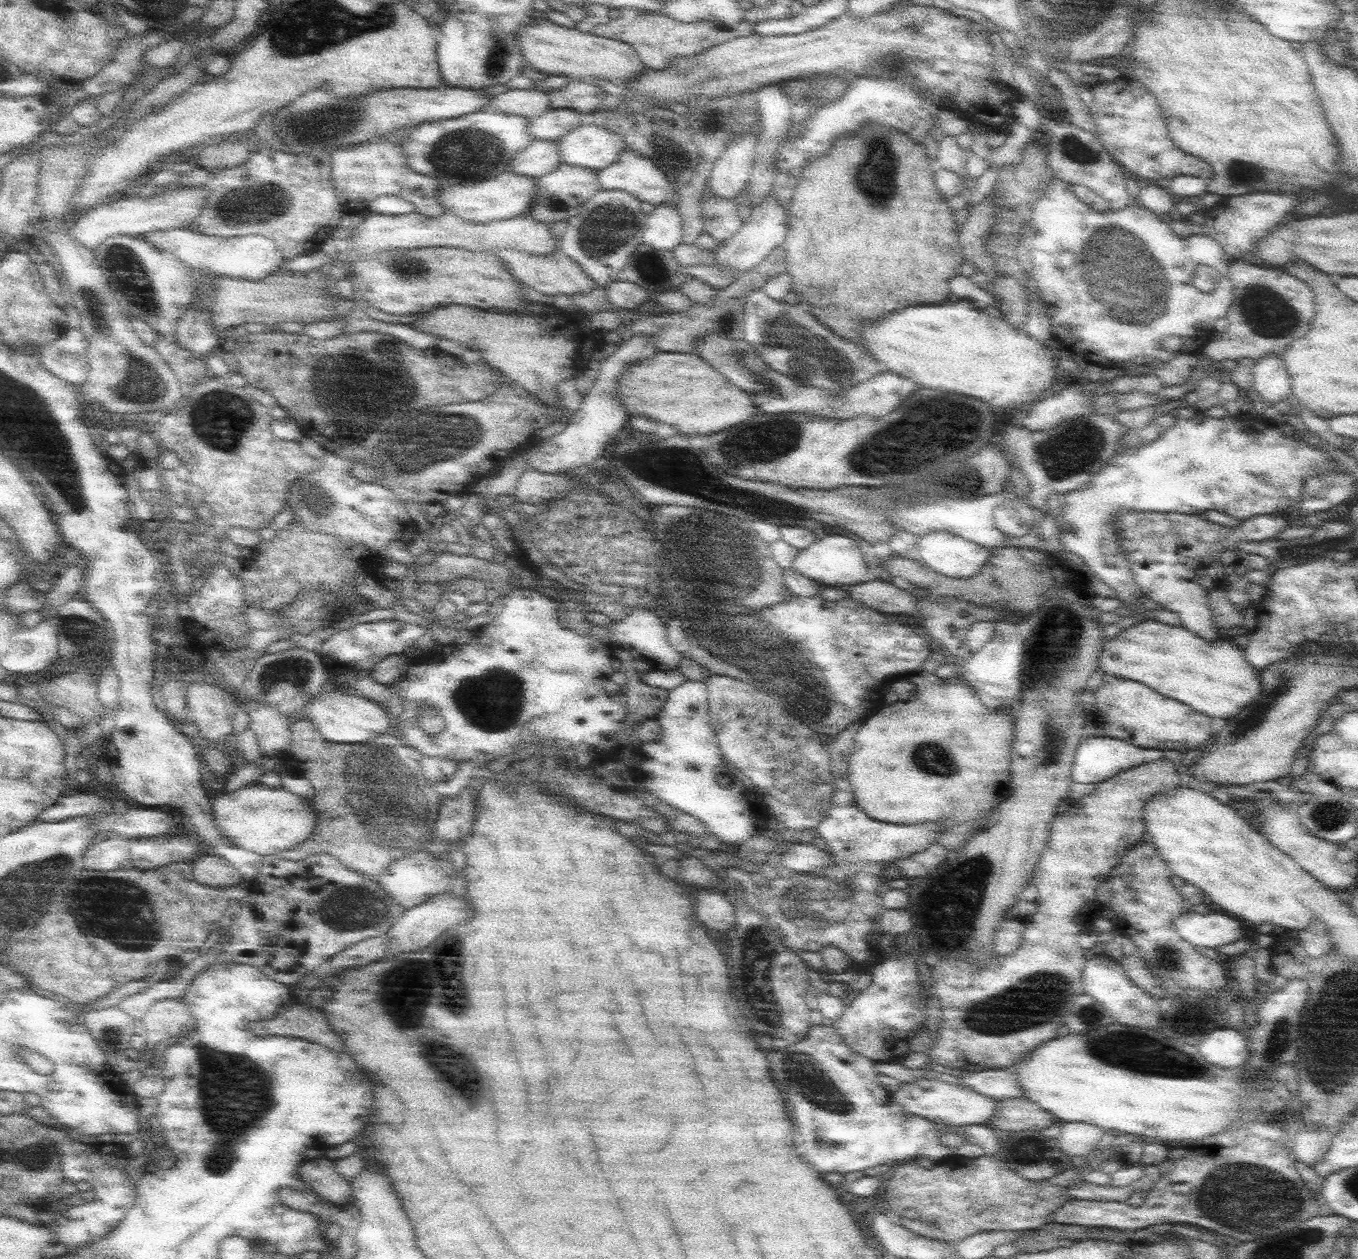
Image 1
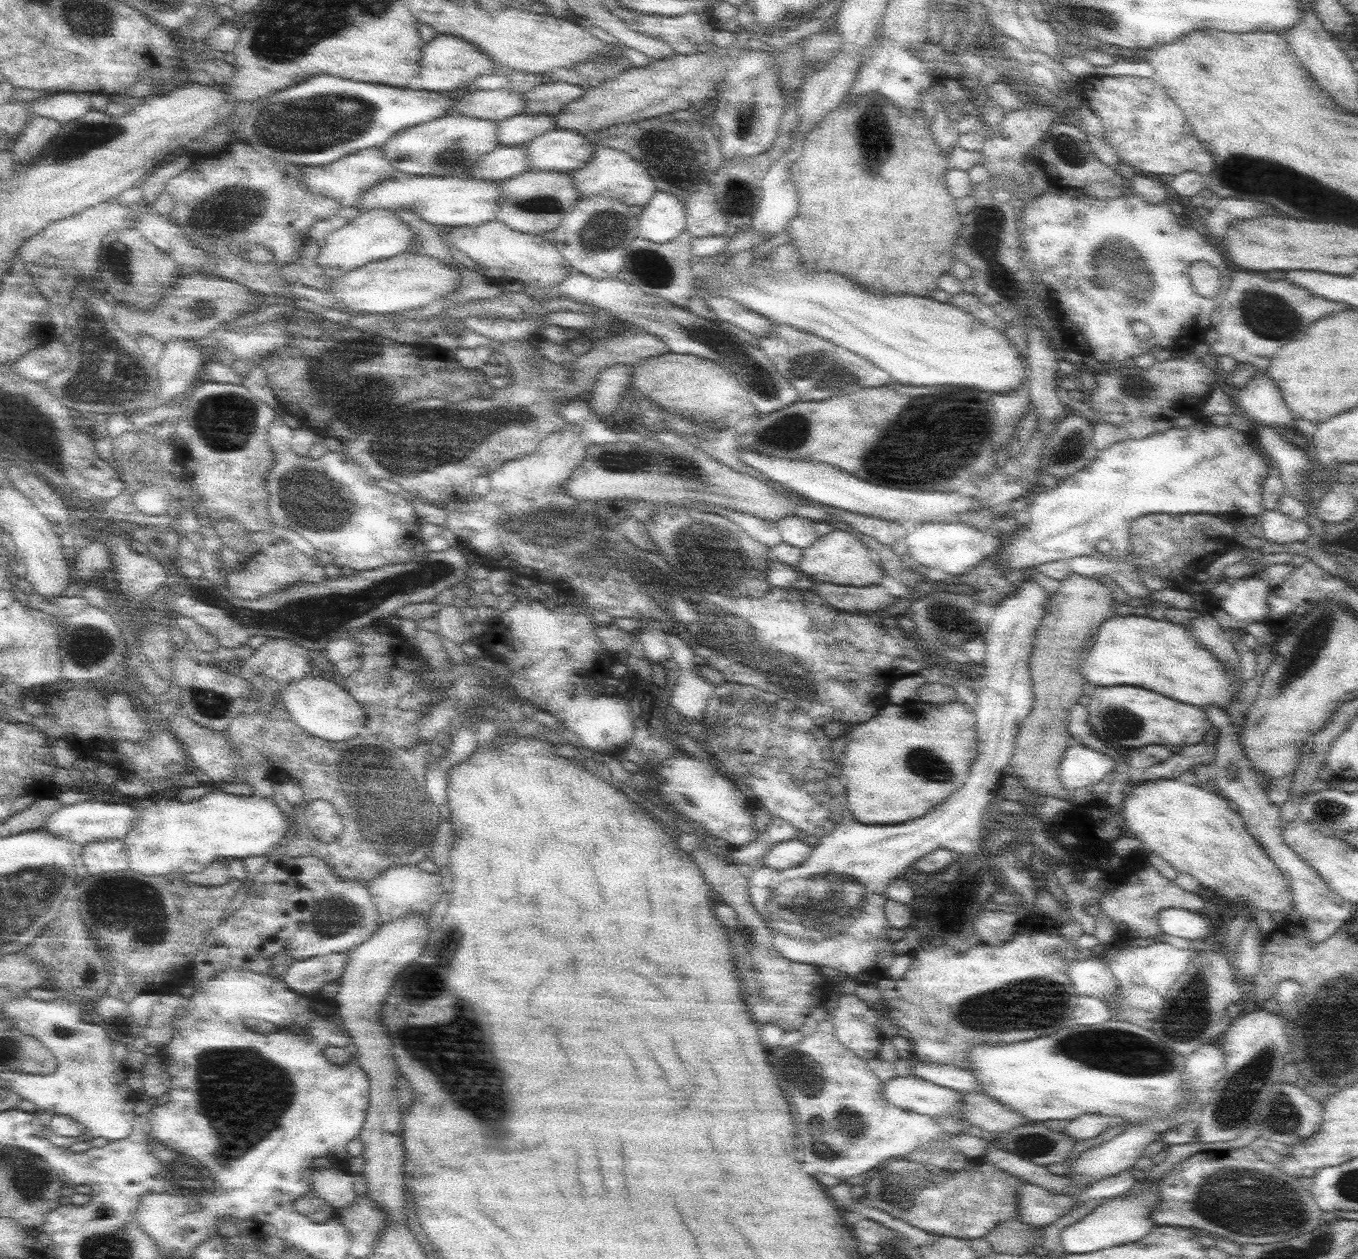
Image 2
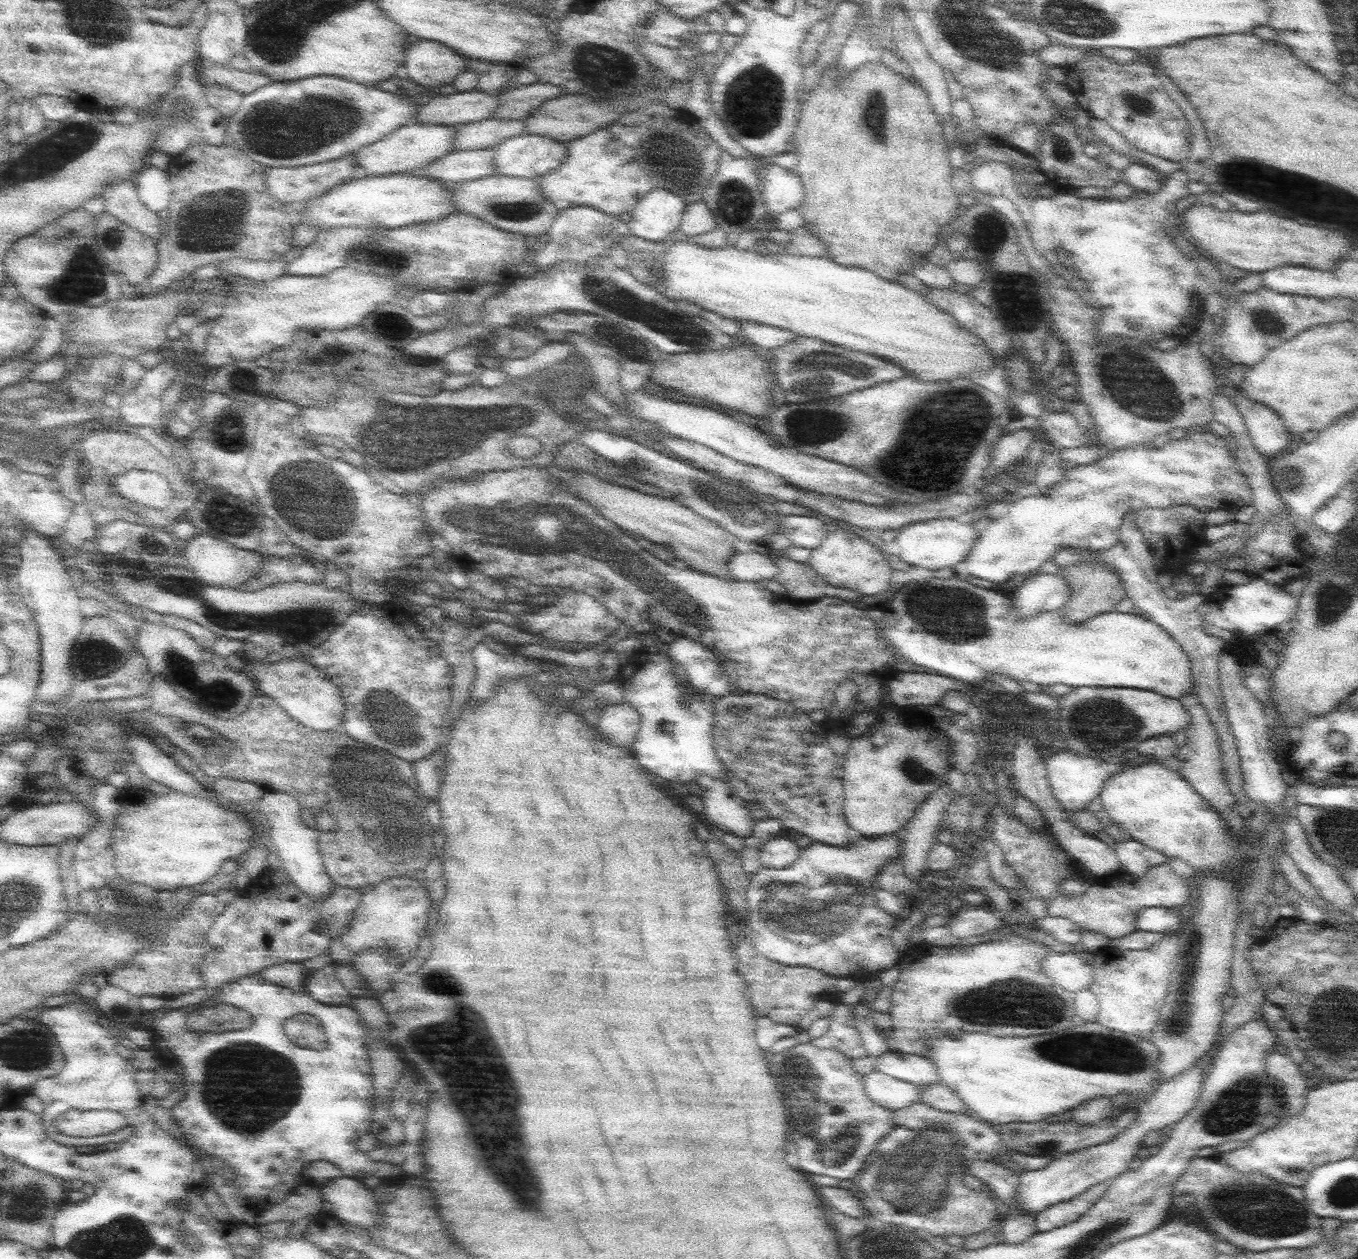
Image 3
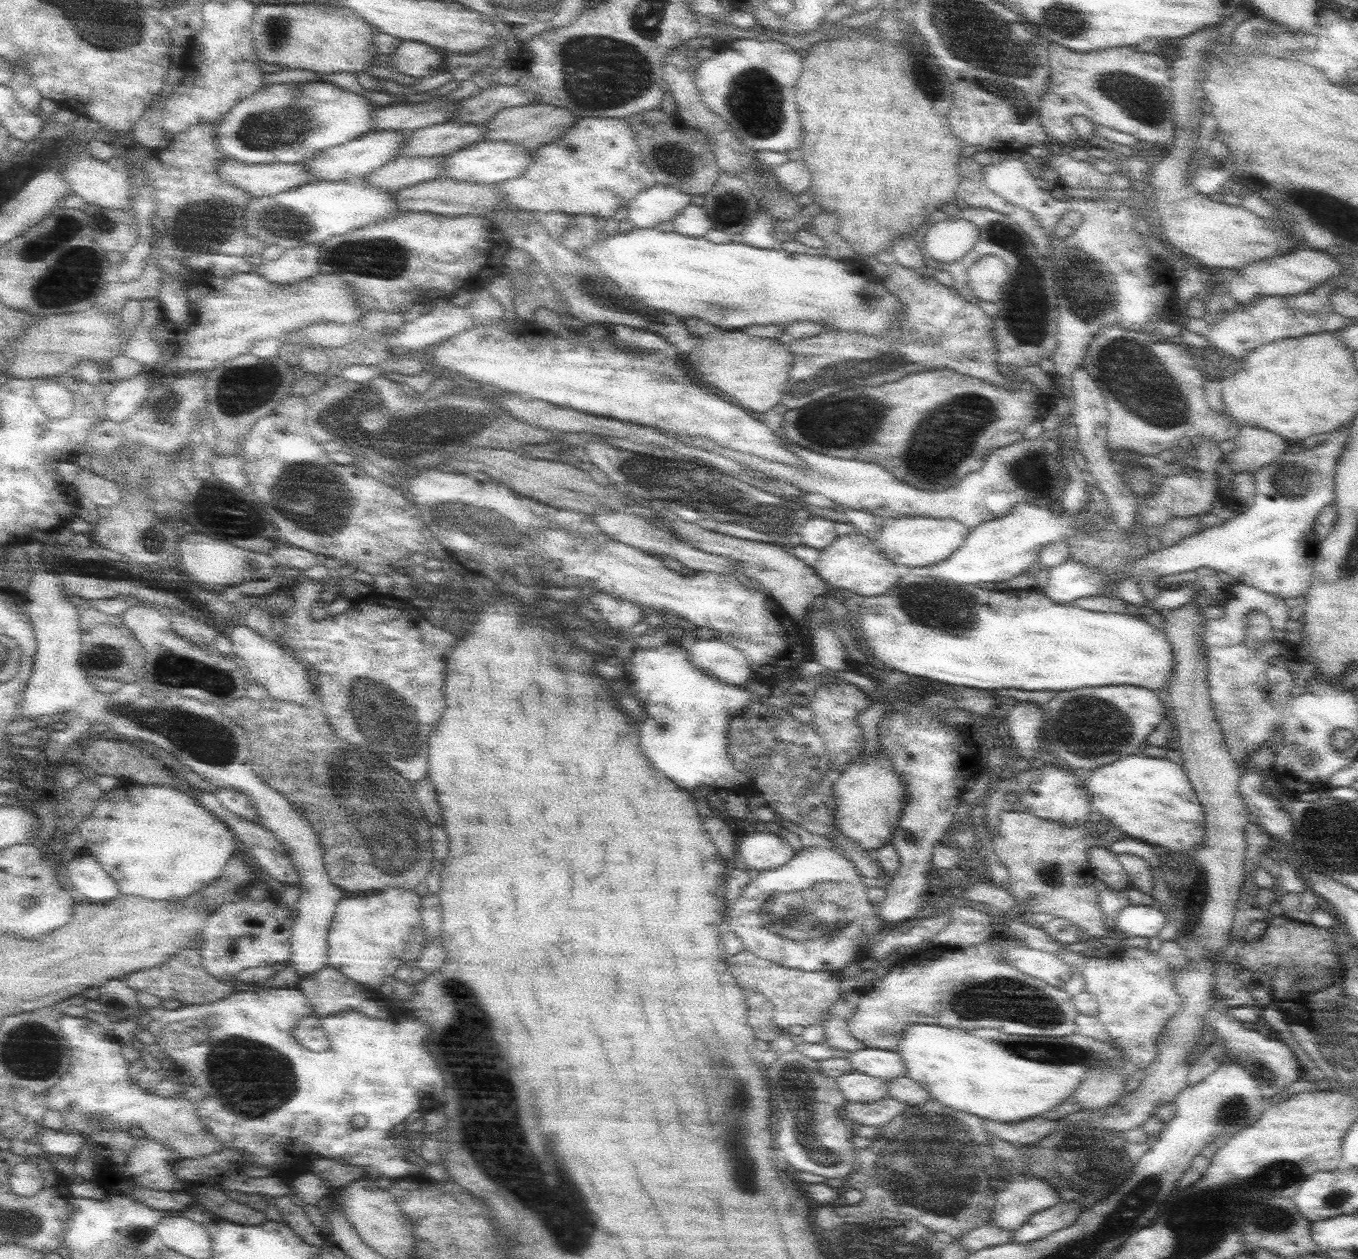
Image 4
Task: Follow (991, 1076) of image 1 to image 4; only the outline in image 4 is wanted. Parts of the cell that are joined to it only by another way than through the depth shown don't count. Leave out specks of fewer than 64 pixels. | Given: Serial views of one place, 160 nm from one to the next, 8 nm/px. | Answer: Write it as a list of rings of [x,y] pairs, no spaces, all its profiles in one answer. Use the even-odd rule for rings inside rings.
[[[864,1047],[848,1056],[852,1066],[858,1072],[868,1076],[892,1080],[907,1076],[907,1066],[898,1051]]]

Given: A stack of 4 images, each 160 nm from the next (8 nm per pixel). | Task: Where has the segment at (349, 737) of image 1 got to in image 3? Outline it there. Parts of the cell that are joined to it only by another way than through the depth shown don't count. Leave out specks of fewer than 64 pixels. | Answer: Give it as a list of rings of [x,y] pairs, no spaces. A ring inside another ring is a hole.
[[[252,659],[251,662],[258,689],[274,698],[296,722],[320,732],[333,732],[342,727],[345,717],[342,691],[309,659],[284,659],[270,664],[264,660],[260,663]]]

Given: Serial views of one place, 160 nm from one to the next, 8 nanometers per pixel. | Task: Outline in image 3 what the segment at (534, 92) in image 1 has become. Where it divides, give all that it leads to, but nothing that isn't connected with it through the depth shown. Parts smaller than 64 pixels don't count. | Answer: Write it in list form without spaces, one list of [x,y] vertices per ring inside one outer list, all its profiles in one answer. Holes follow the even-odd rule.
[[[477,89],[458,91],[450,95],[434,93],[428,104],[418,107],[416,123],[434,123],[438,126],[480,122],[492,118],[501,106],[499,95]]]

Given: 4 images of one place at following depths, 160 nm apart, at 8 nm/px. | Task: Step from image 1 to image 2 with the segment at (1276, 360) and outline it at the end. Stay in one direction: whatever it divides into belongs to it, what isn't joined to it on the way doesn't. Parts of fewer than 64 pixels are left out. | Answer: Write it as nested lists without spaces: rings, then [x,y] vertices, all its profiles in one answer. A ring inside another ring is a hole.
[[[1257,372],[1240,391],[1235,391],[1235,402],[1257,422],[1271,427],[1291,426],[1296,420],[1295,414],[1288,408],[1277,382],[1268,373]]]

